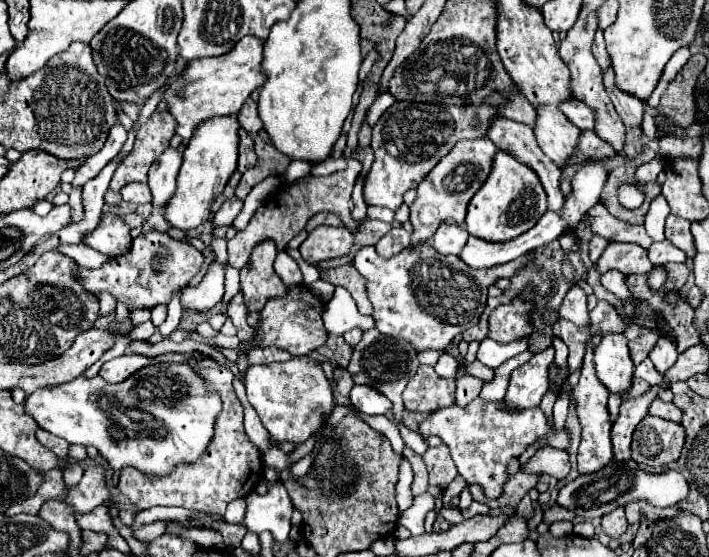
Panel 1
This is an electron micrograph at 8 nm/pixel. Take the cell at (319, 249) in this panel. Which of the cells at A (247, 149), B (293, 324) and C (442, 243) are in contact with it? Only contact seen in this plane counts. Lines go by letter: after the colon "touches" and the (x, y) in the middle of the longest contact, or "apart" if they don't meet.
A: apart
B: apart
C: apart

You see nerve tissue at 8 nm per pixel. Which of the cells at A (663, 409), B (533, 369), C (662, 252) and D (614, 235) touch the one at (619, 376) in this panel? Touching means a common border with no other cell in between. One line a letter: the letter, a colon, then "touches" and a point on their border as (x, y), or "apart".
A: apart
B: apart
C: apart
D: apart

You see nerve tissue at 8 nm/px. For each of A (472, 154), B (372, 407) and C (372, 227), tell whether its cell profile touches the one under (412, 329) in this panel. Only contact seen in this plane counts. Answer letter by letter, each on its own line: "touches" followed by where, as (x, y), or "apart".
A: touches (419, 242)
B: apart
C: touches (359, 250)

